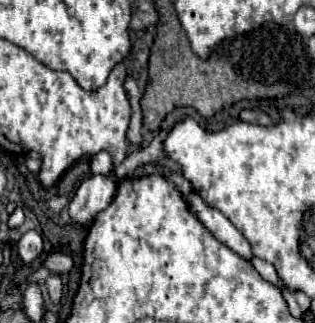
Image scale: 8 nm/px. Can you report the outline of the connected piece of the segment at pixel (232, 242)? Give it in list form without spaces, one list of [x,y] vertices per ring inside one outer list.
[[[196,192],[188,194],[186,200],[188,200],[188,204],[190,204],[190,210],[200,218],[200,222],[202,222],[222,244],[226,244],[230,250],[234,250],[238,256],[242,256],[242,258],[246,258],[246,260],[252,260],[252,258],[254,258],[250,242],[246,242],[246,238],[234,228],[234,224],[232,224],[220,210],[208,206]]]

